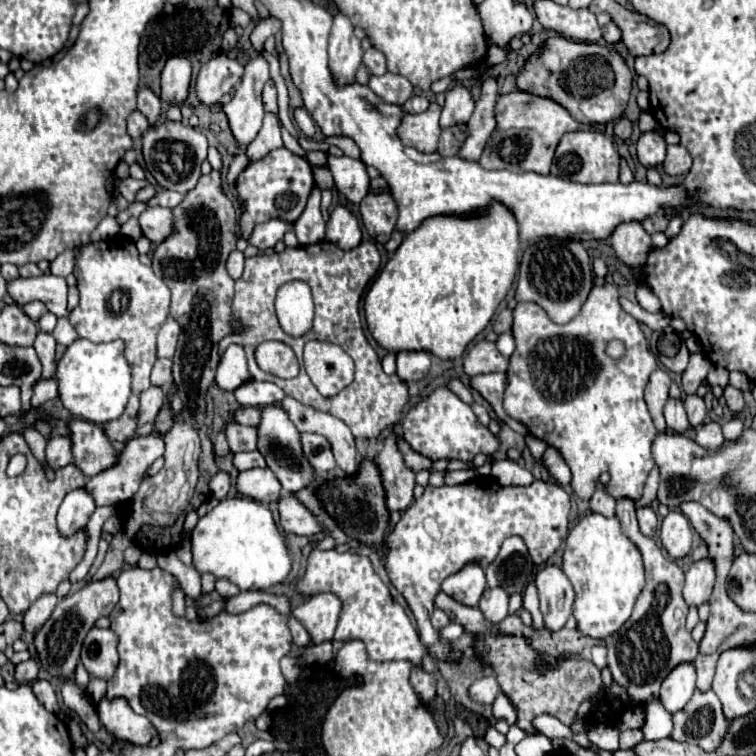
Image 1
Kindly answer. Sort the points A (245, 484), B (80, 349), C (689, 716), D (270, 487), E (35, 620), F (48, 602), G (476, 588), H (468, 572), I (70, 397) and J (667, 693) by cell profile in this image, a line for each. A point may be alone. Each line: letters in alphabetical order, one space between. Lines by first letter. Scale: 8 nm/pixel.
A D
B I
C
E F
G H
J

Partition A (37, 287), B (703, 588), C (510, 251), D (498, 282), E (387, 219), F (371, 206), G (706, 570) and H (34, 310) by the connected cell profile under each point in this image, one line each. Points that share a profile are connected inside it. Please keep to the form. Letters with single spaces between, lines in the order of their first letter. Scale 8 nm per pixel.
A
B G
C D
E F
H

